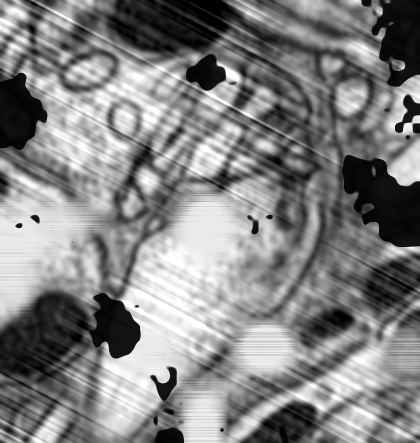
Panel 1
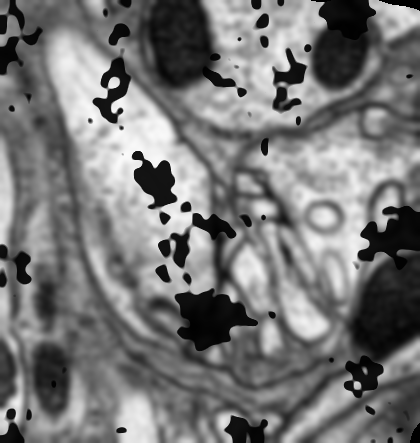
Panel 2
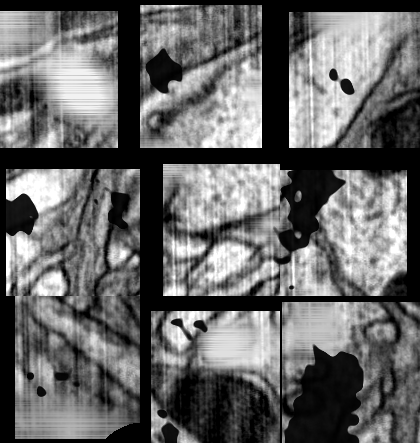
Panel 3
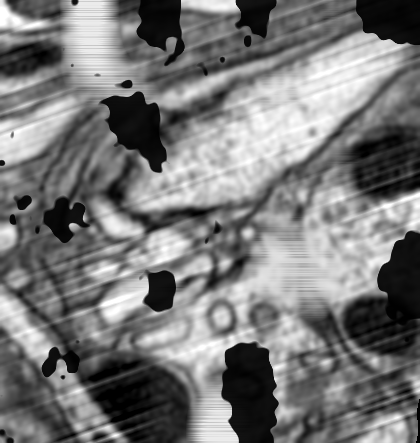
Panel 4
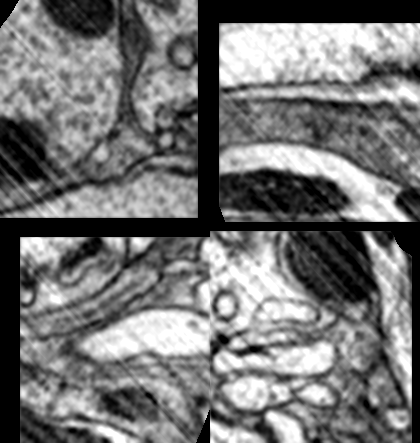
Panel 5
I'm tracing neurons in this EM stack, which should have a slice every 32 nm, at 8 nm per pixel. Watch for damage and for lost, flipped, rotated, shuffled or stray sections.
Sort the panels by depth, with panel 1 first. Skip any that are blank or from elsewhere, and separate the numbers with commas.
1, 2, 3, 4, 5

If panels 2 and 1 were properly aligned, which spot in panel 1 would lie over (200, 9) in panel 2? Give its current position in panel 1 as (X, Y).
(4, 333)

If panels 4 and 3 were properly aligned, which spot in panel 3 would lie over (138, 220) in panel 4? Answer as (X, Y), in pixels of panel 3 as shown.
(197, 237)

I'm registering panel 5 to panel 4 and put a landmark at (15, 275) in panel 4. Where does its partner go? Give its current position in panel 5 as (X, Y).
(401, 422)

